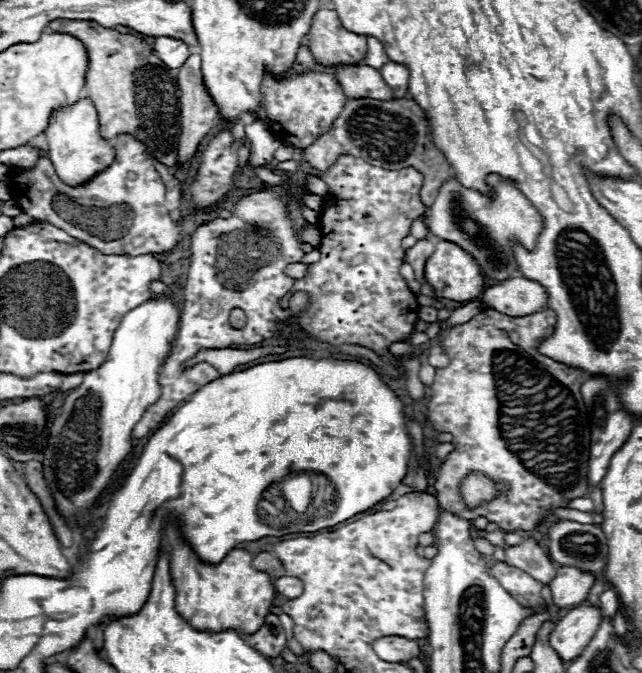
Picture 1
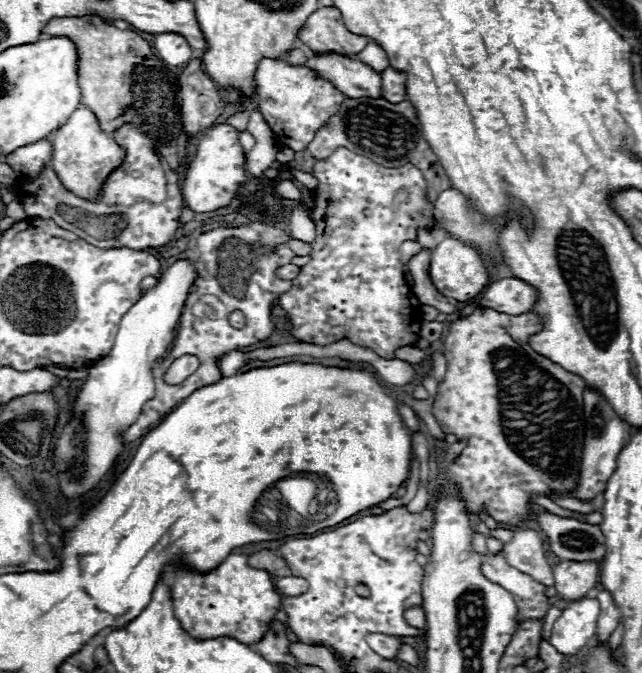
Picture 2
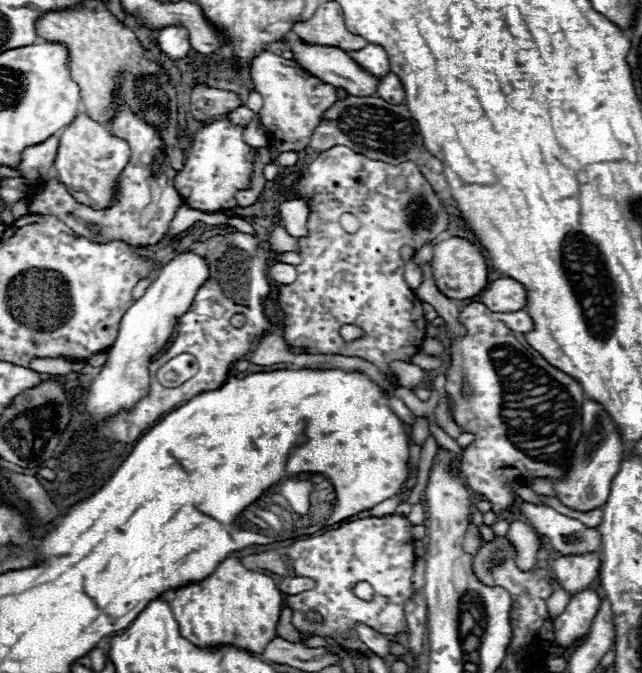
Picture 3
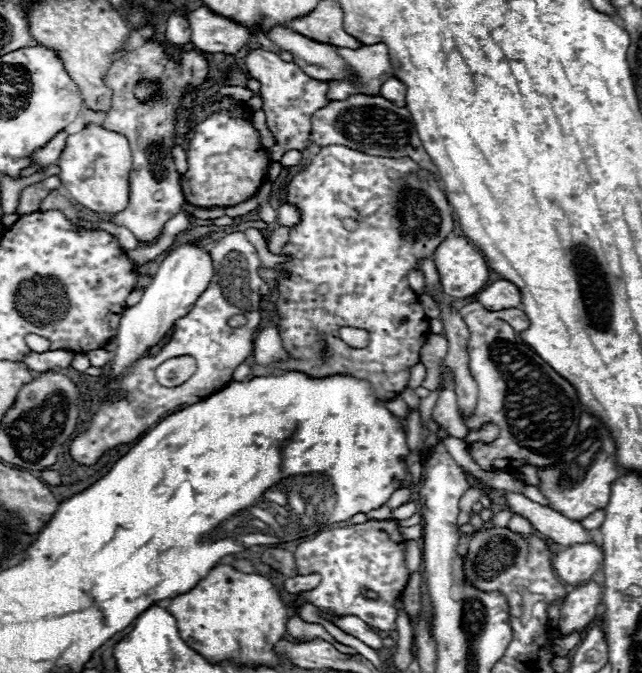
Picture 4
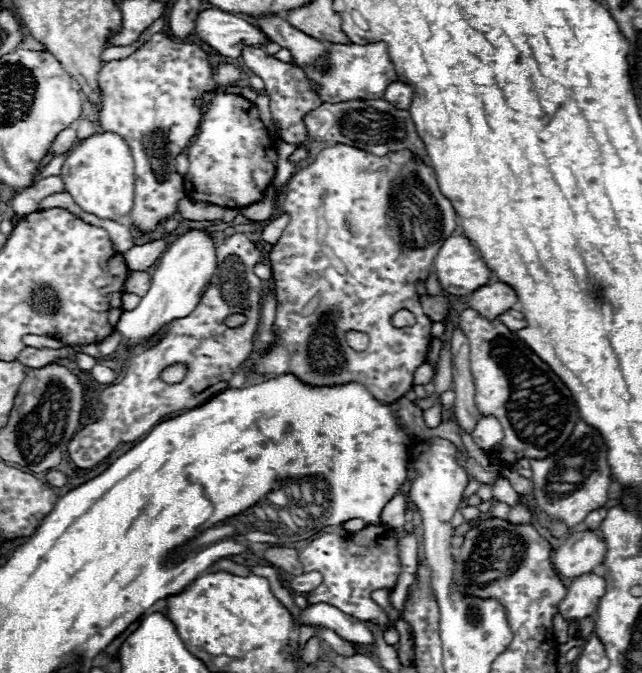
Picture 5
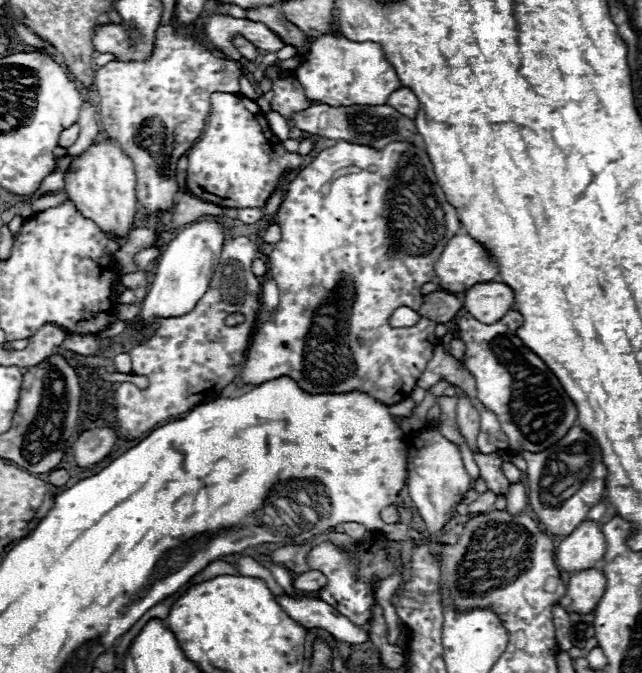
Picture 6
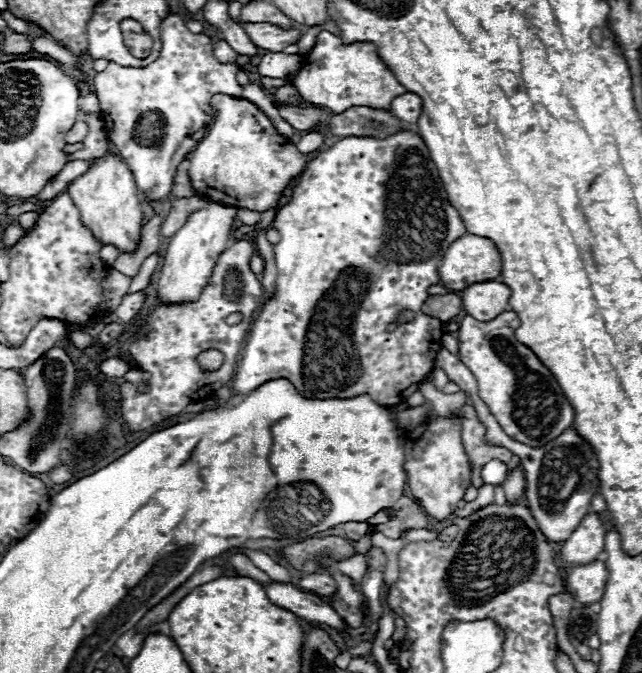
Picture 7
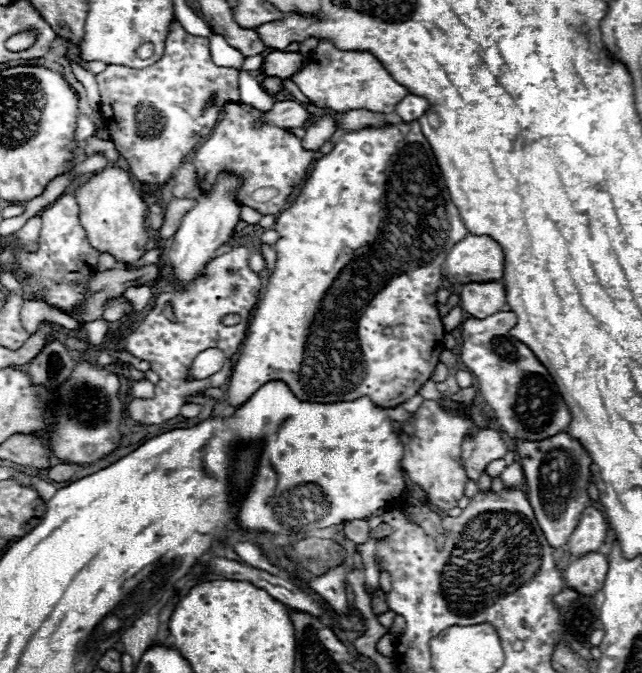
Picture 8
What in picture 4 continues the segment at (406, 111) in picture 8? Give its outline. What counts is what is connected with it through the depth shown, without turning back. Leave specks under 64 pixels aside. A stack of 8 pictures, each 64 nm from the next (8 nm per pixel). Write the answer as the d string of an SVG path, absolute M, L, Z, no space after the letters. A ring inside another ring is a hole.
M390 78L382 84L380 96L396 106L406 106L406 86L398 78Z

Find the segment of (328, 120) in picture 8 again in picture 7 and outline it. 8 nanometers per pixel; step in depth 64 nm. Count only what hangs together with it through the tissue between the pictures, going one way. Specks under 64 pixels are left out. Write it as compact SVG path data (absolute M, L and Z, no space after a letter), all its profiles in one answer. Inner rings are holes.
M310 130L310 132L304 134L302 140L298 142L298 150L300 150L302 154L308 154L308 152L318 150L322 144L324 144L324 130Z

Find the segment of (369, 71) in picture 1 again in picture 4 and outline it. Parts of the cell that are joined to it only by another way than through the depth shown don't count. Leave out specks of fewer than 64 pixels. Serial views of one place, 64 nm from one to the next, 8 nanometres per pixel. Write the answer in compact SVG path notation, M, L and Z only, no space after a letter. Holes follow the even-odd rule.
M276 24L270 28L268 38L282 50L292 52L294 62L316 80L340 80L344 78L344 62L338 56L334 46L326 46L322 42L314 42L288 26Z

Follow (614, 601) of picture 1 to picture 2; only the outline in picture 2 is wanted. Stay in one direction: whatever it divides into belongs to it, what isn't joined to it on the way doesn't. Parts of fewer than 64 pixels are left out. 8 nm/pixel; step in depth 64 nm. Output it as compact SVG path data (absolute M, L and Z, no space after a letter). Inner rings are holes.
M600 590L596 594L598 602L600 602L600 614L598 614L598 622L596 622L596 634L592 642L600 642L606 644L610 634L616 630L618 622L620 622L620 610L616 608L612 596L606 590Z

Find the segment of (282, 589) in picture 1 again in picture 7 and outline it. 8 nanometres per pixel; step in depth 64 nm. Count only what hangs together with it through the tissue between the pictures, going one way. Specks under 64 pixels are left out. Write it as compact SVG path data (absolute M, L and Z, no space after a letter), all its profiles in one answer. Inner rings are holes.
M322 572L322 574L308 574L300 580L298 584L302 590L310 590L318 596L324 596L324 598L332 598L336 594L336 582L332 578L332 574L328 572Z

